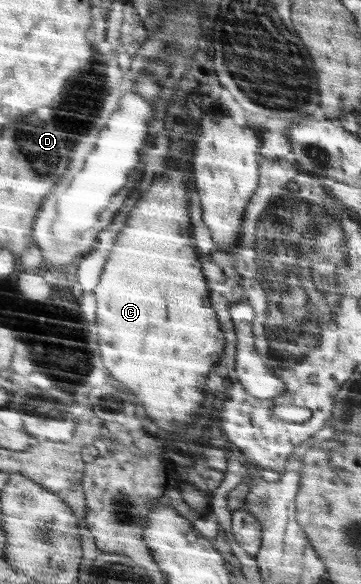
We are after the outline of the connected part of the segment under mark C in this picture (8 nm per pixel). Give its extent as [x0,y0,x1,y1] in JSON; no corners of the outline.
[94,171,224,429]

